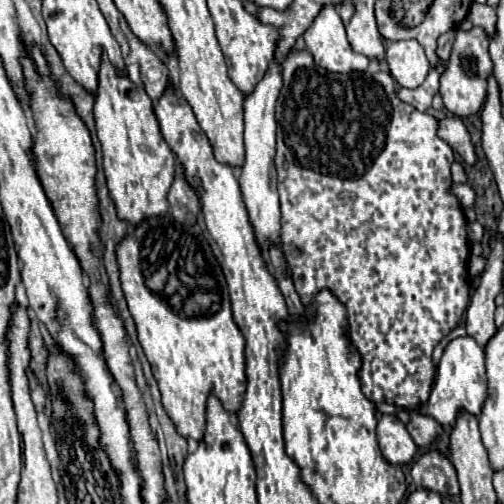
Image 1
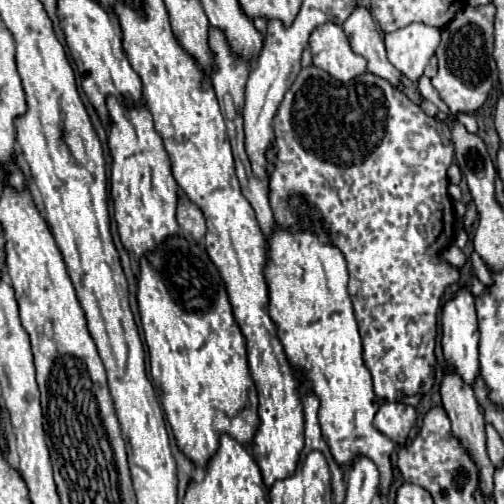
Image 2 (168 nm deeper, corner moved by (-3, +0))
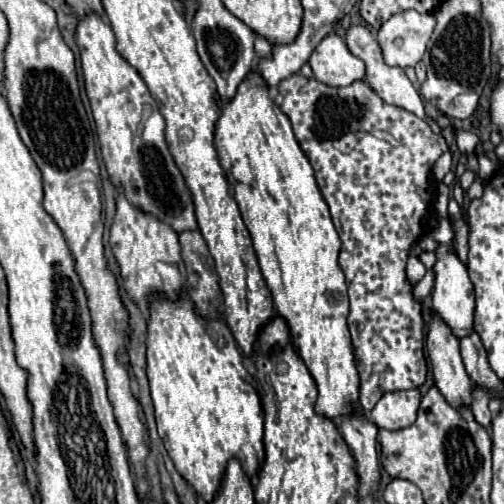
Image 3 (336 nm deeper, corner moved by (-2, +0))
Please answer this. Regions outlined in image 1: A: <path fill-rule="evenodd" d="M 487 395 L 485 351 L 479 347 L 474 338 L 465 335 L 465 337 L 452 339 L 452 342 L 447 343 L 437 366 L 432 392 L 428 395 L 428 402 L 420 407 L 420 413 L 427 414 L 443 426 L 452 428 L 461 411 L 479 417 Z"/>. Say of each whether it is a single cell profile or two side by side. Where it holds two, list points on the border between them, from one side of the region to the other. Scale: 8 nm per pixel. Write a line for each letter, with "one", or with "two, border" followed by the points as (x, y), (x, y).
A: one

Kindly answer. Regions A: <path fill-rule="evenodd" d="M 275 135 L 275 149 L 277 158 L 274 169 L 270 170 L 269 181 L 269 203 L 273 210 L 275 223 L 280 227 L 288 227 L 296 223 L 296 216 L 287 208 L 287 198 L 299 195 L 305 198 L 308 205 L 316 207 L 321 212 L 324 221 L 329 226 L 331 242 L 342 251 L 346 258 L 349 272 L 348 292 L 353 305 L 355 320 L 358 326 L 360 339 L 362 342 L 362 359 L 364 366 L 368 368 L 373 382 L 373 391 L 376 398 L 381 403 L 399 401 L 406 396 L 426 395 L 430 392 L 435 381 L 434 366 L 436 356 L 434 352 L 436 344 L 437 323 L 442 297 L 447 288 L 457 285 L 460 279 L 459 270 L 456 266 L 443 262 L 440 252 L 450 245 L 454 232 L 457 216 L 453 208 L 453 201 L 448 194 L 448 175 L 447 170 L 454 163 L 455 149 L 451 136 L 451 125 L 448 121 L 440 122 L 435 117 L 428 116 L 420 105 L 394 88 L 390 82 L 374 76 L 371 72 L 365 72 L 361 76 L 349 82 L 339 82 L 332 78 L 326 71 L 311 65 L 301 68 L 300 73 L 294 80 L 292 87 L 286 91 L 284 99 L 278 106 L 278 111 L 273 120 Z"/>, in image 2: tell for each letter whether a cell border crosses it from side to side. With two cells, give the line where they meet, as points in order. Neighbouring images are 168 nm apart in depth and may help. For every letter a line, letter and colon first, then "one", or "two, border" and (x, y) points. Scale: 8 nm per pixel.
A: one

